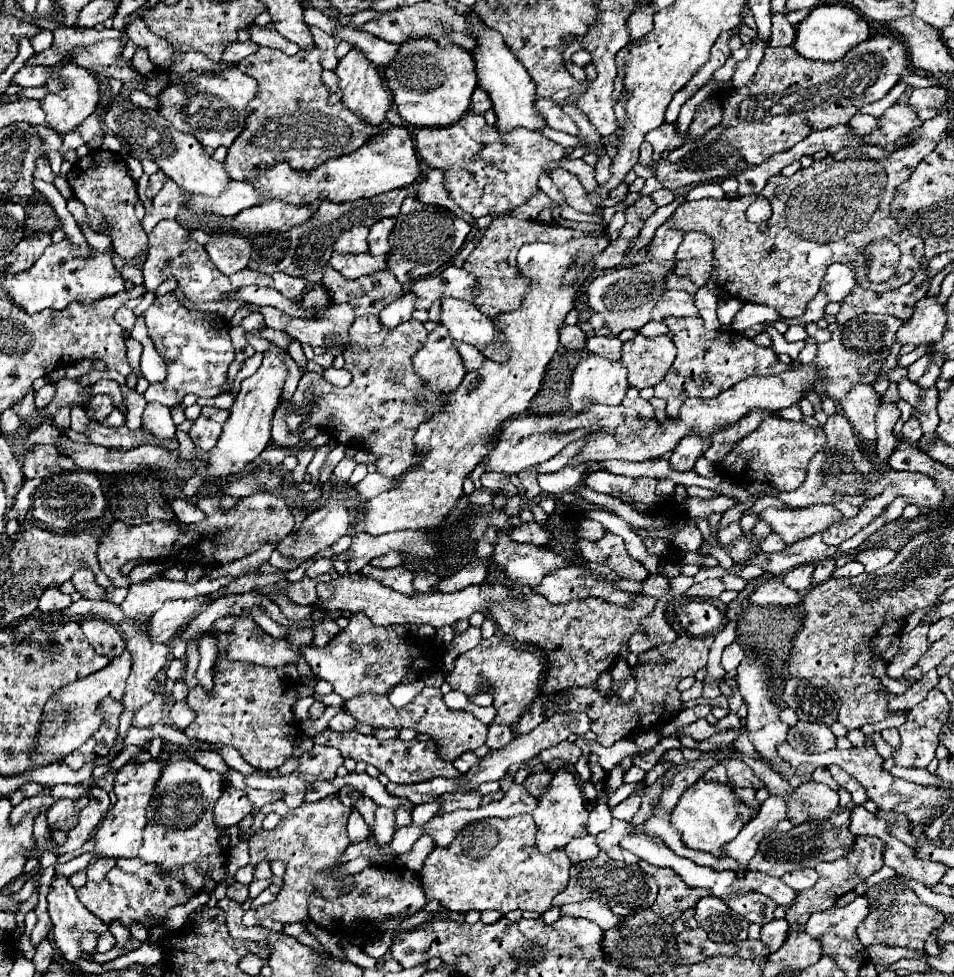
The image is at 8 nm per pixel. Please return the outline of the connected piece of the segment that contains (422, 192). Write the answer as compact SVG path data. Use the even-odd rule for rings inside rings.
M428 170L426 172L426 178L422 182L418 182L416 186L416 192L418 192L418 198L424 202L424 204L434 204L434 206L442 206L442 208L448 208L450 212L454 212L456 216L460 216L462 220L466 220L468 224L474 224L474 218L464 214L462 208L448 196L448 190L444 188L444 174L438 172L438 170Z

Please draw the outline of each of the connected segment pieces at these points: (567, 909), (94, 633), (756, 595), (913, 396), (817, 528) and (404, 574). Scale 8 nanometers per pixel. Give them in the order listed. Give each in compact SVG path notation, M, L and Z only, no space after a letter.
M584 900L576 904L562 904L560 906L562 916L572 916L572 918L586 918L594 924L598 924L602 930L610 930L618 926L620 916L614 916L606 904L600 904L598 900Z
M102 618L82 620L82 632L88 638L88 642L92 644L92 648L96 650L96 654L108 656L110 660L120 656L122 650L126 648L124 638L120 636L118 628L114 628L110 622Z
M768 578L758 588L752 592L748 598L750 604L754 606L766 606L766 604L780 604L780 606L790 606L800 602L800 594L792 588L788 588L780 578Z
M902 378L898 382L898 390L900 390L900 398L910 402L914 408L918 406L918 400L920 400L920 386L918 384L912 384L908 378Z
M816 504L796 510L780 510L780 508L766 508L760 512L760 520L770 524L772 532L778 534L784 544L796 544L806 536L822 532L832 522L840 520L840 512L832 504Z
M364 566L362 572L374 580L378 580L380 584L398 590L400 594L412 596L418 590L414 588L414 570L410 570L408 566L400 566L400 568L388 568L388 570L380 570L374 566Z

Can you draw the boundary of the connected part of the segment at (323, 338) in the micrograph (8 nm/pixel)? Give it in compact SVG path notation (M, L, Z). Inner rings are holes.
M344 302L344 304L332 304L332 308L328 308L322 316L314 318L314 320L304 320L304 318L292 318L292 316L286 316L282 314L280 310L272 308L272 306L262 306L260 308L264 320L266 320L266 326L268 328L274 328L274 330L286 330L292 338L300 340L302 344L310 344L310 346L318 346L326 352L330 352L332 356L338 356L342 354L342 350L350 344L350 336L348 336L348 328L352 326L354 322L354 308Z

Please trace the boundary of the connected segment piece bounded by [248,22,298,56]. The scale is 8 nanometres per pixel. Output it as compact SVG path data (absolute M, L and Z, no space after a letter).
M270 22L264 30L262 30L260 26L252 26L248 32L250 32L250 40L252 40L252 42L256 42L258 46L278 48L278 50L282 50L282 52L284 52L284 54L288 54L288 56L292 56L292 54L296 54L296 52L298 52L296 44L292 44L292 42L284 40L284 38L276 32L276 28L272 28L272 22Z

